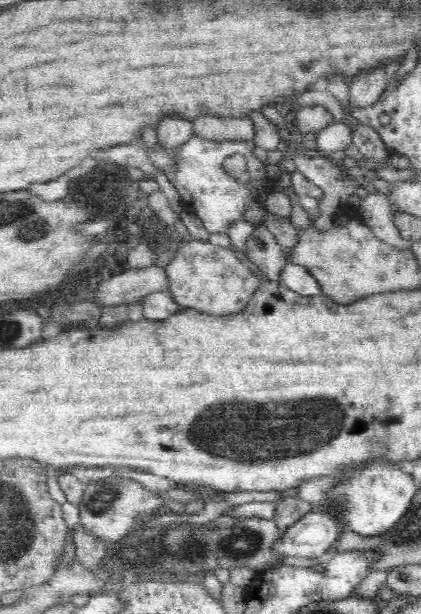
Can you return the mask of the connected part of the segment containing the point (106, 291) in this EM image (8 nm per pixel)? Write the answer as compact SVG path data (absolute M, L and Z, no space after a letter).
M168 267L127 269L111 279L102 279L95 300L102 305L130 306L141 304L151 295L170 292Z

